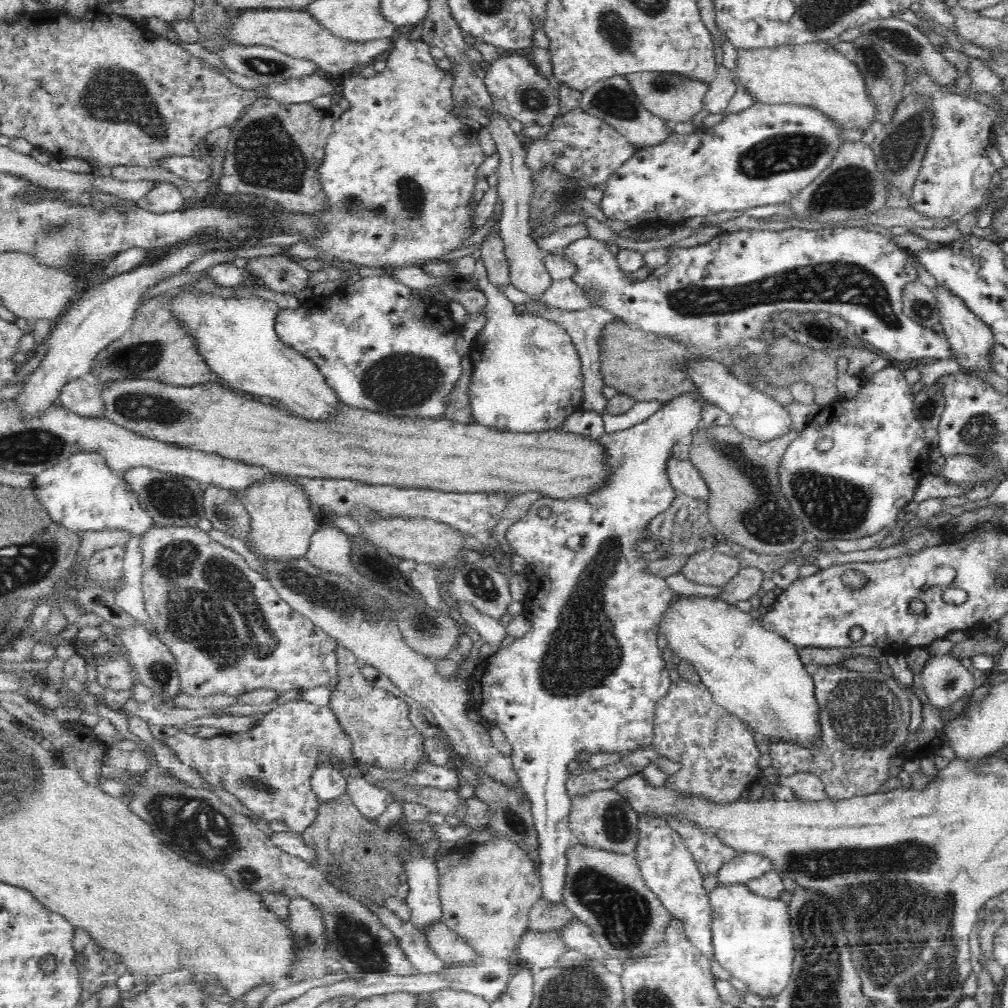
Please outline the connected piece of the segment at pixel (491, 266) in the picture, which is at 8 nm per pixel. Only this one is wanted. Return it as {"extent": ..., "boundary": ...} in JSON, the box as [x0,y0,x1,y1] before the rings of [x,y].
{"extent":[480,197,512,291],"boundary":[[[498,197],[494,205],[491,217],[492,228],[486,234],[486,240],[482,240],[480,244],[480,252],[483,263],[485,264],[485,271],[487,272],[487,279],[503,291],[506,286],[512,285],[510,279],[510,267],[505,257],[505,248],[500,234],[499,220],[502,216],[504,203],[502,197]]]}

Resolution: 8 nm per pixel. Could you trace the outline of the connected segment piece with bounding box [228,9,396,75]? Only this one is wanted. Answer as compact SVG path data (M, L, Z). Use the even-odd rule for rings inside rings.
M246 9L234 16L234 26L228 39L246 46L270 47L296 58L308 59L320 65L325 72L341 75L348 70L354 73L370 60L385 58L394 49L396 37L350 41L334 35L306 10Z

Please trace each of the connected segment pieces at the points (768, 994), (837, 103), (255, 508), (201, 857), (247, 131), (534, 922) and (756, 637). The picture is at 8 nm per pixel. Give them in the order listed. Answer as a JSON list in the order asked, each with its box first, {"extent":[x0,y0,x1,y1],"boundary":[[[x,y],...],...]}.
[{"extent":[709,884,795,998],"boundary":[[[746,884],[720,887],[718,885],[709,894],[711,906],[711,941],[714,960],[746,984],[749,992],[758,994],[760,998],[776,998],[786,989],[792,976],[795,962],[795,947],[793,932],[788,912],[788,904],[781,898],[766,898],[756,896],[748,891]]]},{"extent":[735,41,875,131],"boundary":[[[826,41],[735,49],[735,73],[755,102],[806,103],[828,113],[844,128],[862,128],[865,131],[868,126],[874,126],[875,110],[866,94],[860,71],[843,54],[827,46]]]},{"extent":[240,476,319,564],"boundary":[[[281,476],[276,481],[256,482],[240,496],[250,517],[247,548],[259,560],[271,564],[306,559],[312,535],[319,528],[303,490],[288,478],[290,476]]]},{"extent":[124,765,417,978],"boundary":[[[158,765],[150,766],[150,770],[144,776],[135,776],[132,784],[124,784],[129,794],[130,808],[133,814],[142,818],[150,827],[152,832],[176,854],[188,858],[196,866],[212,868],[214,872],[222,872],[230,878],[232,886],[240,891],[280,892],[288,898],[305,898],[316,905],[324,915],[326,923],[326,935],[328,935],[329,953],[332,960],[342,964],[342,970],[351,978],[362,978],[368,973],[382,973],[396,976],[416,975],[417,968],[407,958],[403,948],[399,944],[398,937],[380,921],[378,914],[370,911],[368,906],[362,906],[344,893],[336,891],[314,866],[308,861],[287,854],[276,847],[266,832],[262,832],[259,826],[244,814],[238,814],[230,806],[220,800],[213,791],[202,787],[189,786],[182,780],[172,777],[167,770]]]},{"extent":[215,95,335,218],"boundary":[[[260,95],[252,106],[244,110],[239,120],[230,126],[231,136],[215,188],[223,194],[256,194],[282,204],[290,214],[319,214],[317,218],[320,218],[320,211],[330,210],[330,203],[328,193],[322,188],[318,170],[324,162],[326,144],[335,128],[334,122],[328,110],[315,108],[310,103],[284,104],[270,96]]]},{"extent":[529,897,577,932],"boundary":[[[544,897],[536,902],[529,912],[529,930],[534,932],[562,931],[564,926],[577,920],[574,911],[563,901],[550,901]]]},{"extent":[658,595,822,748],"boundary":[[[685,595],[677,604],[671,603],[669,612],[658,626],[658,634],[665,636],[676,661],[680,658],[692,661],[701,682],[710,689],[716,703],[744,721],[755,734],[803,748],[822,744],[822,707],[816,701],[814,679],[800,658],[797,646],[782,635],[766,630],[759,619],[741,612],[736,604],[712,597]]]}]

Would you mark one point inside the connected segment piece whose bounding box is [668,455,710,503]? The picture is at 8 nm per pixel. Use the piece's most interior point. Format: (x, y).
(685, 478)

